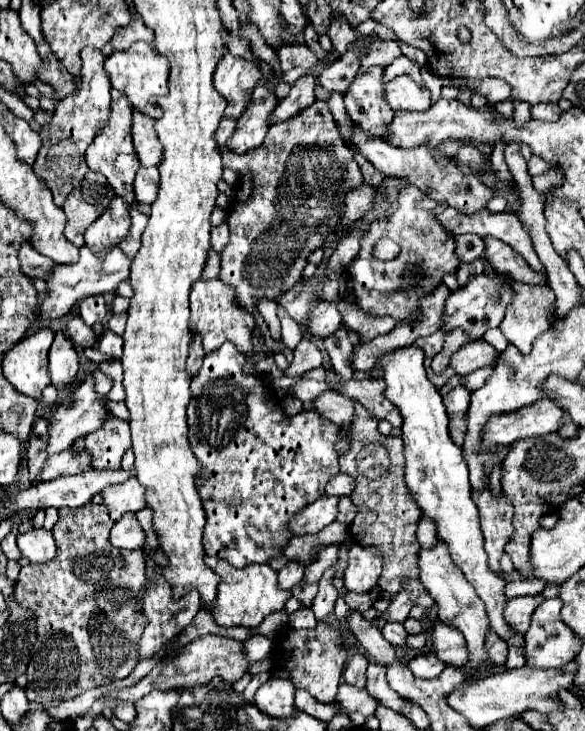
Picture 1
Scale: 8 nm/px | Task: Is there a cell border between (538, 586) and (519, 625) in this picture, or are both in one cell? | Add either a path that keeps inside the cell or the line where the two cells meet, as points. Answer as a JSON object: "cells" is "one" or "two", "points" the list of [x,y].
{"cells":"two","points":[[508,600],[520,596],[535,596],[541,594]]}

